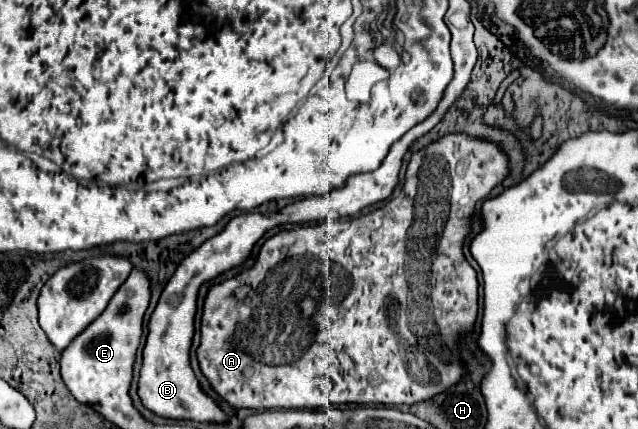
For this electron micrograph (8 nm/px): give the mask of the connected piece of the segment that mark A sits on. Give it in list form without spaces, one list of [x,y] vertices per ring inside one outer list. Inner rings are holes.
[[[448,134],[434,144],[428,144],[424,150],[416,152],[406,170],[406,184],[402,192],[390,200],[384,208],[378,208],[362,218],[343,218],[316,224],[301,224],[294,230],[282,230],[276,236],[268,238],[256,264],[250,270],[240,272],[238,276],[220,282],[210,288],[204,314],[202,314],[202,340],[198,348],[198,362],[202,374],[208,378],[212,390],[224,398],[232,408],[252,408],[252,410],[298,410],[298,408],[324,408],[330,404],[416,404],[428,400],[440,390],[456,384],[464,372],[460,362],[460,352],[456,346],[458,334],[468,332],[476,320],[478,312],[478,280],[476,270],[466,262],[462,254],[462,242],[470,232],[470,216],[480,198],[486,198],[490,190],[502,182],[508,174],[508,160],[496,144],[470,138],[466,134]],[[240,286],[250,286],[250,292],[242,302],[236,302],[234,292]],[[430,300],[436,326],[430,326]]]

